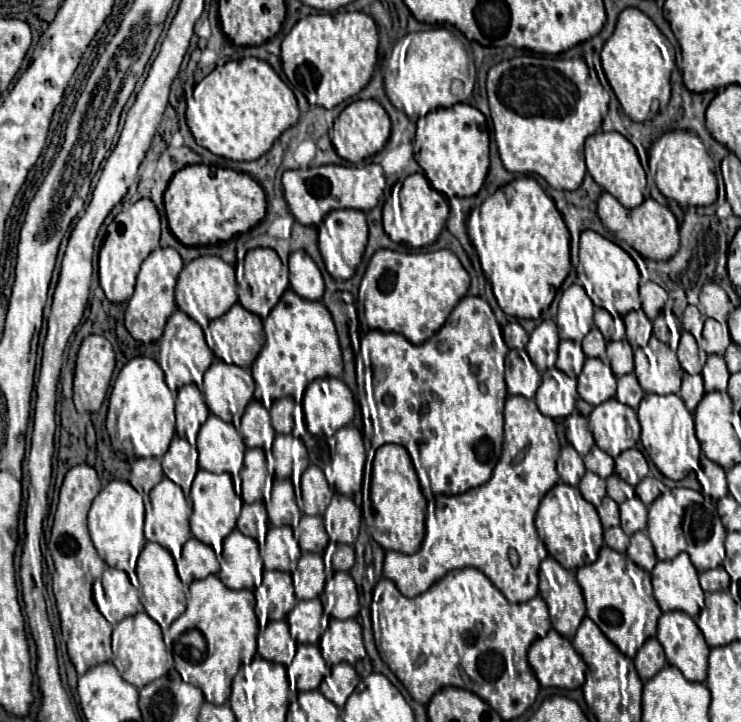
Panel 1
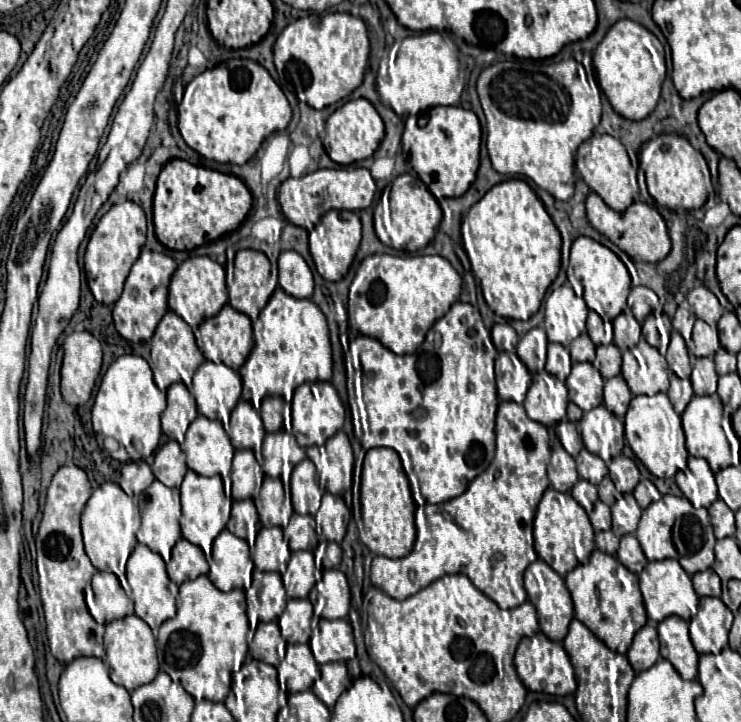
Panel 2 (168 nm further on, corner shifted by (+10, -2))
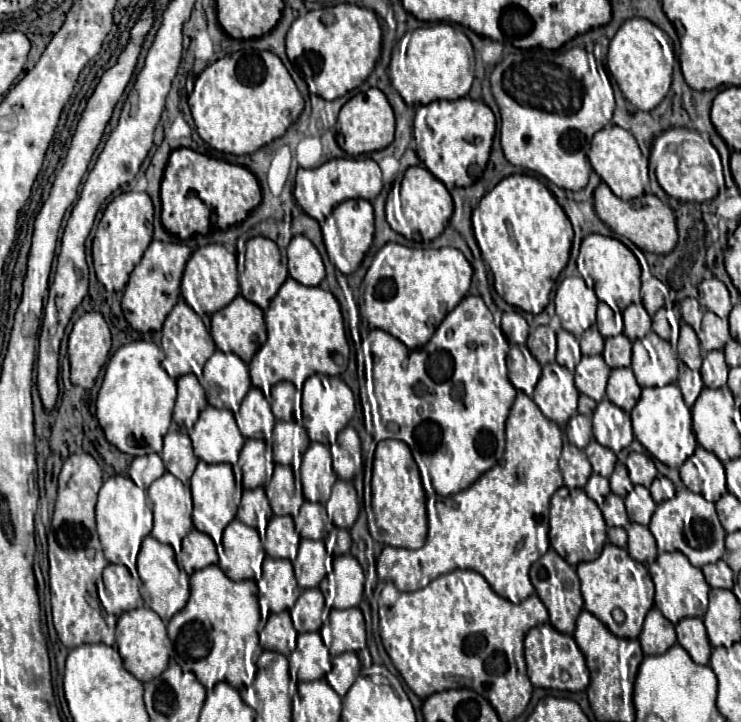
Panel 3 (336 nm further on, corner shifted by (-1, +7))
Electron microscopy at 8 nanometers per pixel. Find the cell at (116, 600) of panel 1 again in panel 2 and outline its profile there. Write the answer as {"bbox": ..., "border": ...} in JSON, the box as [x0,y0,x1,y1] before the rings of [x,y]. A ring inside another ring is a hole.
{"bbox":[88,572,134,624],"border":[[[96,572],[91,586],[96,604],[94,607],[88,607],[88,610],[96,622],[107,624],[116,618],[134,614],[134,604],[130,598],[126,598],[126,592],[122,590],[114,574]]]}

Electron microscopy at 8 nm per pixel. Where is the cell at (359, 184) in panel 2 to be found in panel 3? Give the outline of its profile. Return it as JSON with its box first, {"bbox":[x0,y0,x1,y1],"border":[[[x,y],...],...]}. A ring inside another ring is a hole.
{"bbox":[295,157,383,221],"border":[[[363,157],[363,159],[331,159],[315,169],[299,169],[297,171],[297,177],[295,177],[295,201],[303,207],[303,211],[317,219],[317,221],[325,221],[333,207],[339,205],[341,201],[345,199],[375,199],[379,195],[383,187],[383,181],[381,181],[381,169],[379,165],[369,159],[369,157]]]}

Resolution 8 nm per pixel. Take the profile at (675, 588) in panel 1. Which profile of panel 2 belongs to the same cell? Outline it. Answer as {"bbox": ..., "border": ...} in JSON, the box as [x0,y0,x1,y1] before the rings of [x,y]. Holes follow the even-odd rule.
{"bbox":[640,560,698,622],"border":[[[660,560],[660,562],[648,562],[644,570],[640,572],[640,592],[644,596],[646,614],[650,620],[660,622],[672,614],[690,620],[696,614],[698,608],[698,596],[692,588],[690,576],[682,570],[682,566],[676,560]]]}

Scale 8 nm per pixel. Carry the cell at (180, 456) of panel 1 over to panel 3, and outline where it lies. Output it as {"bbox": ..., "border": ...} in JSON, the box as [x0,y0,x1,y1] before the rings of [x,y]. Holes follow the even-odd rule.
{"bbox":[161,431,197,485],"border":[[[169,431],[163,437],[161,459],[169,473],[173,473],[179,481],[183,481],[183,485],[189,485],[189,479],[197,467],[197,457],[193,455],[189,435],[181,431]]]}

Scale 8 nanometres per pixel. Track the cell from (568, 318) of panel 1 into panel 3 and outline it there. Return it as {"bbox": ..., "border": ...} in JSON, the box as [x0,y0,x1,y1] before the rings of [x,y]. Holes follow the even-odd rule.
{"bbox":[555,277,599,337],"border":[[[583,277],[563,279],[555,293],[555,307],[557,315],[561,317],[563,329],[573,333],[575,337],[581,337],[581,333],[595,323],[597,303],[599,301],[595,291],[585,285]]]}

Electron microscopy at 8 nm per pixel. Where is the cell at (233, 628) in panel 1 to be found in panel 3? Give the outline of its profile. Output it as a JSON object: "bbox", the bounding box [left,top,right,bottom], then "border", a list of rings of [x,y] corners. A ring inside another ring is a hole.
{"bbox":[167,565,262,689],"border":[[[209,565],[195,571],[189,577],[189,585],[190,597],[185,609],[175,613],[167,625],[167,635],[175,645],[177,663],[183,671],[195,673],[205,689],[213,689],[219,681],[227,681],[237,689],[251,685],[257,672],[256,656],[262,651],[255,581],[231,581],[217,565]]]}

